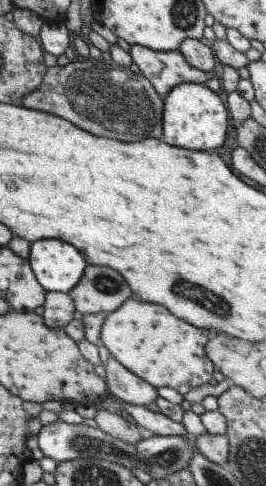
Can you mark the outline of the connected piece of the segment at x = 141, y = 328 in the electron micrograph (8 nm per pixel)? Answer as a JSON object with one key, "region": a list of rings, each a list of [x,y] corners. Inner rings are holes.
{"region":[[[131,299],[117,311],[108,313],[101,324],[100,340],[111,356],[149,385],[171,387],[183,395],[211,379],[213,365],[204,350],[209,340],[205,329],[197,329],[183,319],[169,315],[169,311],[155,303]]]}

